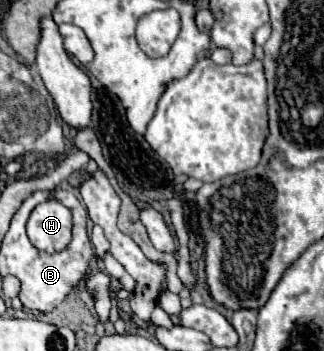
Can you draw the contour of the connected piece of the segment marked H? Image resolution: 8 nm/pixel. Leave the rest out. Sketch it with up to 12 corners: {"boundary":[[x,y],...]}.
{"boundary":[[58,200],[32,210],[26,230],[38,250],[68,248],[72,210]]}

